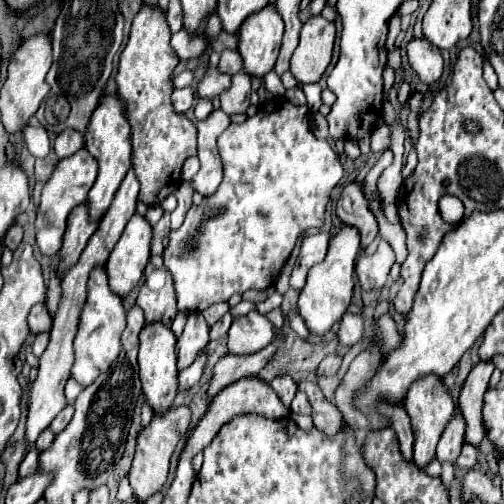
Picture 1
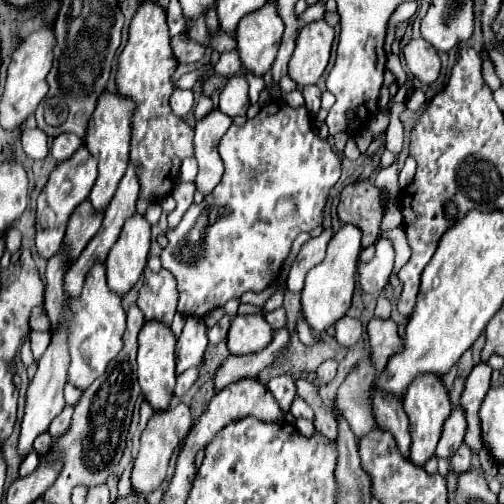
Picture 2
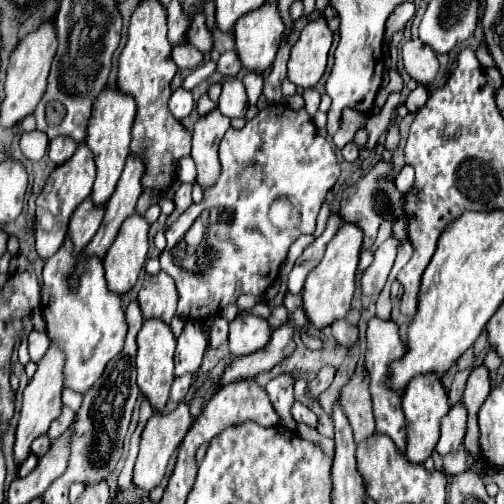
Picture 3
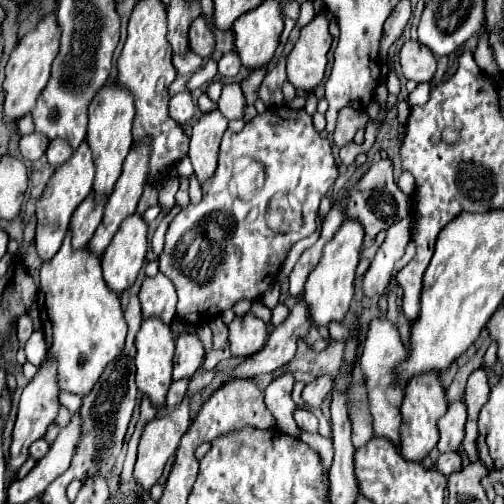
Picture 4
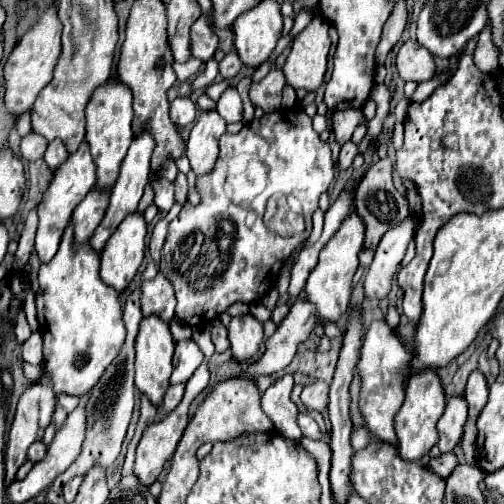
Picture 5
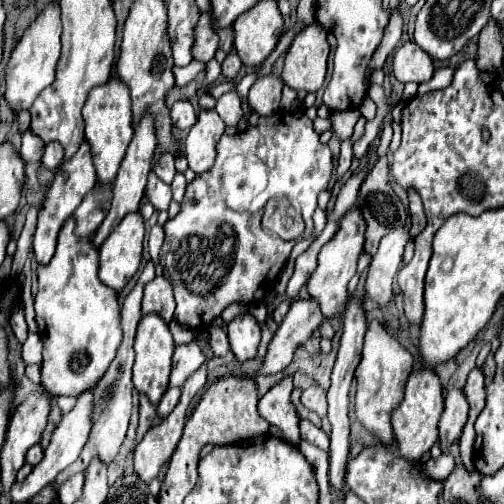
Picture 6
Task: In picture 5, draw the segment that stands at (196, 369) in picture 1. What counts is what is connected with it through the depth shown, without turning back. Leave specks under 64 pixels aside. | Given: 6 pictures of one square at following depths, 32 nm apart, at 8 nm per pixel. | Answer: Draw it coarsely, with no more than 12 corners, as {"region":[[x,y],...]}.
{"region":[[184,384],[170,386],[164,402],[162,412],[170,412],[180,400],[184,392]]}

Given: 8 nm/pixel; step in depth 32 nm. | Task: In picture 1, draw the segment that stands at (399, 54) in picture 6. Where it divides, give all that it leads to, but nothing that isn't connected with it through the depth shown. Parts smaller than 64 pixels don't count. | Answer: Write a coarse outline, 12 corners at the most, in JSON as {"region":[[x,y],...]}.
{"region":[[410,40],[408,64],[426,84],[442,76],[442,56],[428,40]]}

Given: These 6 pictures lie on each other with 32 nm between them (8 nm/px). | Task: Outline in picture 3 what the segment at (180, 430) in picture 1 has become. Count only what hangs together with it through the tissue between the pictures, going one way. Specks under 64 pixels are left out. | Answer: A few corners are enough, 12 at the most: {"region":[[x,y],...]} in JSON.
{"region":[[186,402],[156,414],[140,438],[138,488],[150,492],[182,442],[192,416]]}

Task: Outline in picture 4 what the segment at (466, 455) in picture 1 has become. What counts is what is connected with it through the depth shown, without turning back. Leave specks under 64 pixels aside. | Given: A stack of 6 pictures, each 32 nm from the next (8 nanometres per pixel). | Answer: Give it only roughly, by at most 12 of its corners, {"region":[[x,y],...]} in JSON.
{"region":[[456,452],[440,454],[434,470],[450,476],[462,468]]}

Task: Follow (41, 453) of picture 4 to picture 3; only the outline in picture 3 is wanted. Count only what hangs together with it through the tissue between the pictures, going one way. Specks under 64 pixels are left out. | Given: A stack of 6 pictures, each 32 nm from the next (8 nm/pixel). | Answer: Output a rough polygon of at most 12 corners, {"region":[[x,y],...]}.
{"region":[[40,436],[32,442],[32,454],[36,458],[48,452],[48,436]]}

